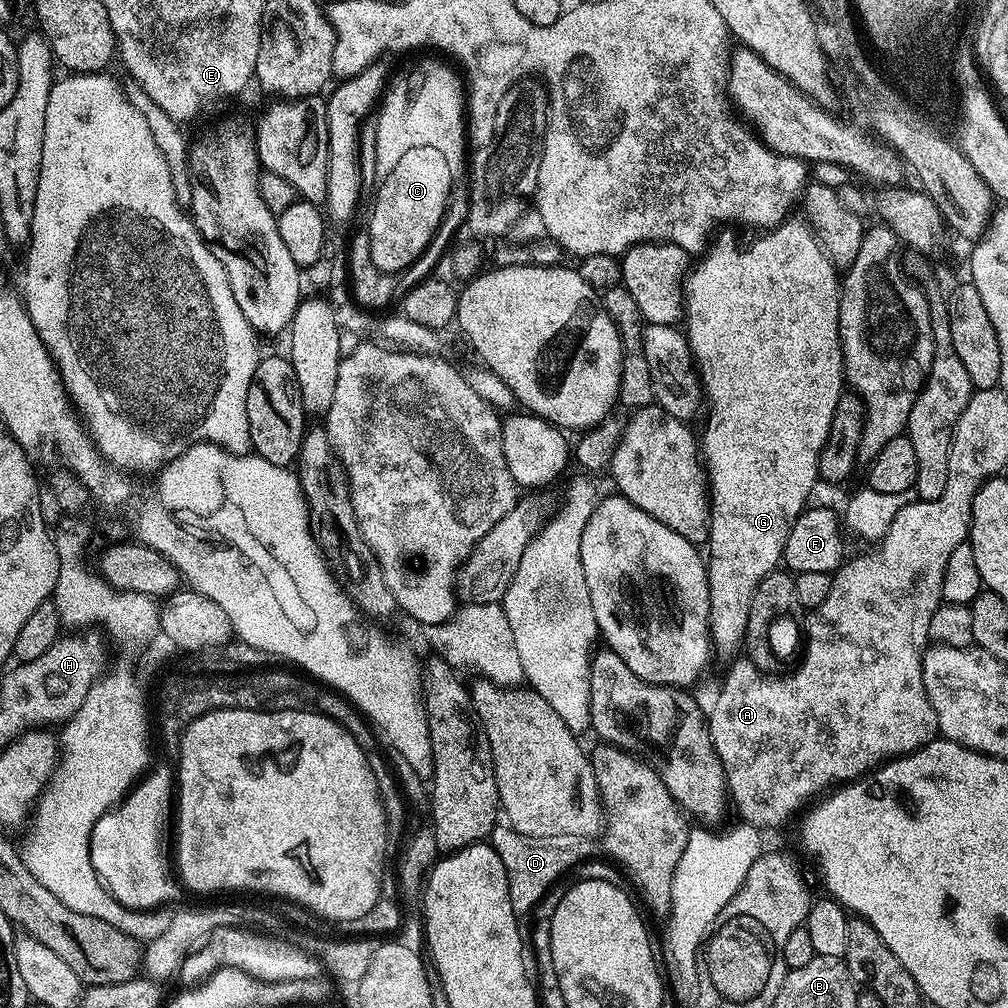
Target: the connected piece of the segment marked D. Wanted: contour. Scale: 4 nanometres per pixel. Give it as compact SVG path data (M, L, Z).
M497 826L492 830L490 843L498 858L502 858L502 866L506 866L506 878L510 886L510 906L514 906L517 914L531 913L575 864L576 867L583 865L585 860L593 859L594 856L593 837L578 834L534 838L526 834L518 834L511 826Z

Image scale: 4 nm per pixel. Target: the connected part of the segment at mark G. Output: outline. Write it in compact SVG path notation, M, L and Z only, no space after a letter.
M795 218L785 220L783 224L778 224L775 228L760 234L760 237L753 244L748 244L745 248L739 248L736 245L734 233L722 233L713 244L711 241L707 251L697 259L701 260L697 262L696 269L694 269L694 264L682 284L682 328L688 338L688 349L692 352L694 368L698 373L703 399L706 401L706 412L708 408L708 421L704 424L704 433L699 433L698 448L702 453L702 463L706 469L710 501L706 563L708 566L708 585L710 586L712 641L717 649L736 647L739 649L744 643L751 599L754 598L759 583L767 575L777 571L784 555L789 527L792 521L800 517L800 513L811 501L808 499L812 496L812 487L818 484L820 474L820 453L823 452L828 441L830 426L834 422L834 410L838 406L838 398L846 390L844 346L840 343L842 280L831 256L828 255L824 245L816 239L812 225L803 219L800 220L795 220Z

